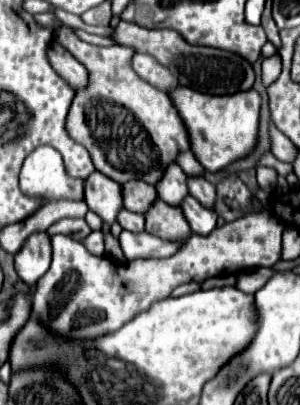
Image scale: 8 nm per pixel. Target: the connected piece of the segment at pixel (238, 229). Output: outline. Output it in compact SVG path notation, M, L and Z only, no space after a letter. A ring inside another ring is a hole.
M248 213L234 223L226 223L224 227L216 227L210 235L192 235L184 247L172 257L166 259L136 259L136 261L126 261L124 265L116 265L110 261L106 255L98 257L92 255L82 241L72 239L68 235L52 235L50 237L52 245L52 265L40 277L32 291L32 311L40 317L40 321L52 329L54 333L68 335L68 339L88 339L96 335L104 335L110 331L120 329L126 321L130 321L136 313L144 311L150 307L150 303L160 301L170 295L170 291L182 283L202 283L206 279L224 275L236 275L246 269L254 267L272 267L282 259L282 221L268 213Z

